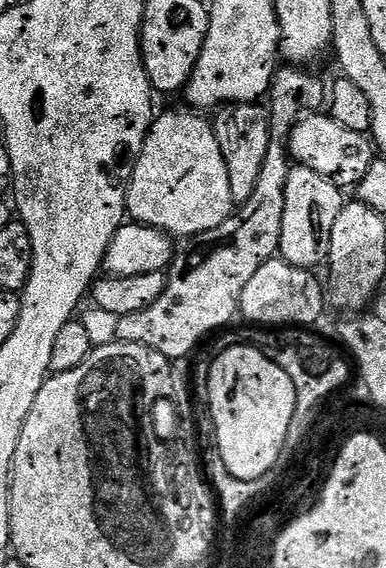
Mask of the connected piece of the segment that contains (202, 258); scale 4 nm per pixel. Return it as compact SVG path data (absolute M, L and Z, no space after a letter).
M281 67L273 74L273 86L267 94L269 111L269 146L267 159L263 159L263 171L259 171L259 183L255 183L255 191L251 191L251 199L240 202L239 208L219 227L201 233L192 242L186 253L178 252L173 264L167 270L165 290L151 307L143 311L135 311L135 315L118 318L118 341L139 343L143 347L151 347L159 351L159 355L170 359L185 357L204 337L212 335L216 329L229 325L233 316L238 316L241 307L243 287L255 276L255 271L263 267L263 263L274 260L281 248L281 228L283 227L283 199L287 195L287 175L291 168L289 146L287 144L293 128L297 126L306 111L317 111L326 104L327 85L324 85L315 74L301 67Z

